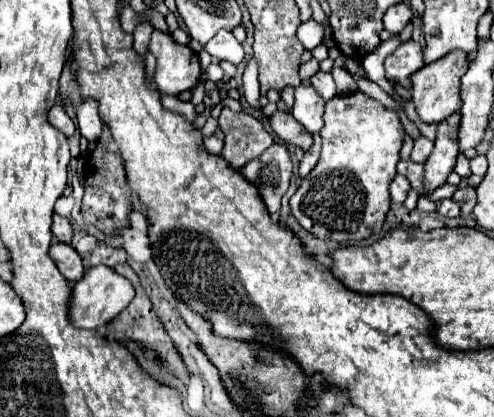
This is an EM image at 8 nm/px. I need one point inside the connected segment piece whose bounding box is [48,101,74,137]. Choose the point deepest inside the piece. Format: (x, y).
(57, 116)

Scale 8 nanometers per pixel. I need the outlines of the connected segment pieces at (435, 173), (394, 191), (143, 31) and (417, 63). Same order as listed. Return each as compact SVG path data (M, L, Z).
M452 113L444 121L438 123L438 133L434 141L434 149L426 161L426 193L438 189L446 183L446 177L452 173L458 157L458 125L460 125L460 113Z
M396 175L394 181L392 181L392 185L390 185L392 201L394 201L394 203L404 203L408 191L410 191L410 181L408 181L404 175Z
M138 23L136 29L134 29L134 49L144 57L146 55L146 49L148 49L148 43L150 43L150 35L152 35L154 27L150 23Z
M406 41L402 43L394 53L390 53L384 61L386 67L386 77L400 83L402 87L410 87L410 75L416 73L418 69L424 67L422 59L422 45L416 41Z

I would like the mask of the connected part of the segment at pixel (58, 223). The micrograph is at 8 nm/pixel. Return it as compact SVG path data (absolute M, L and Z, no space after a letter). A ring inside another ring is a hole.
M54 213L54 223L52 223L52 233L60 243L70 243L72 241L72 223L70 219Z

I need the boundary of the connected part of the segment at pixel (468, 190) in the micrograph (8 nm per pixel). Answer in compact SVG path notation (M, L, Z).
M460 187L452 195L452 199L460 205L460 209L462 209L464 215L470 215L472 209L474 209L474 205L476 205L476 189L472 189L472 187Z

